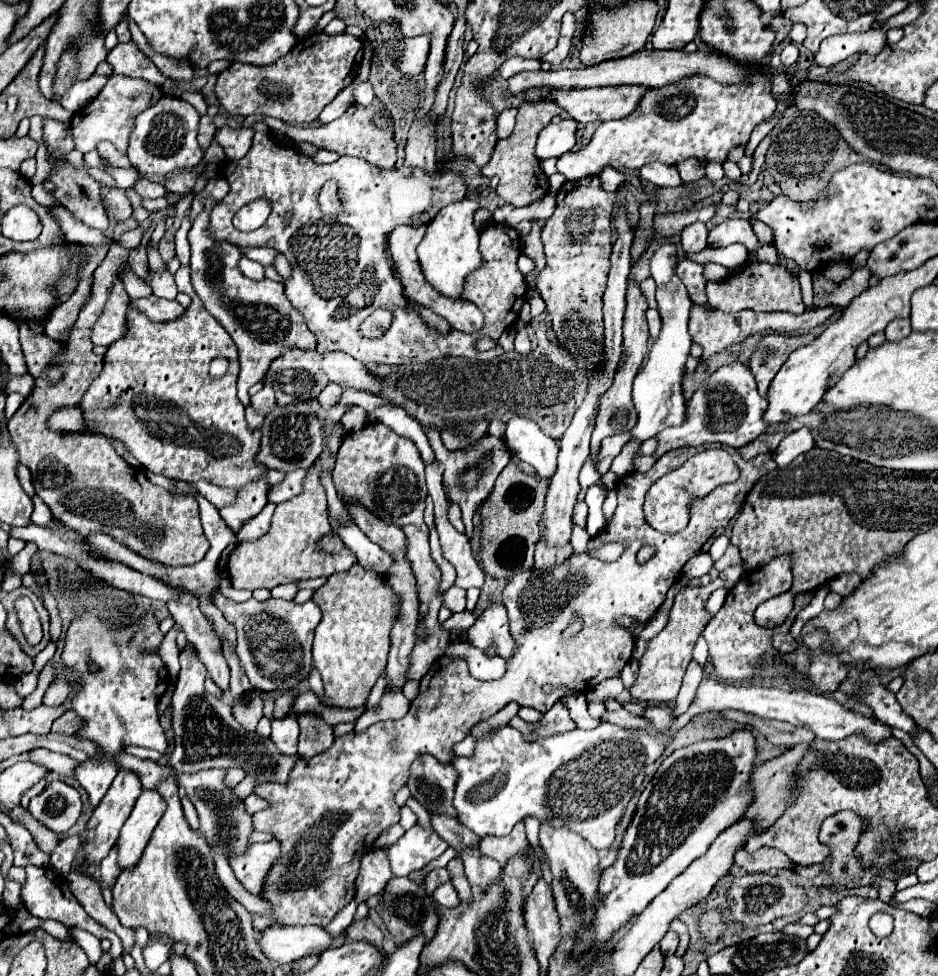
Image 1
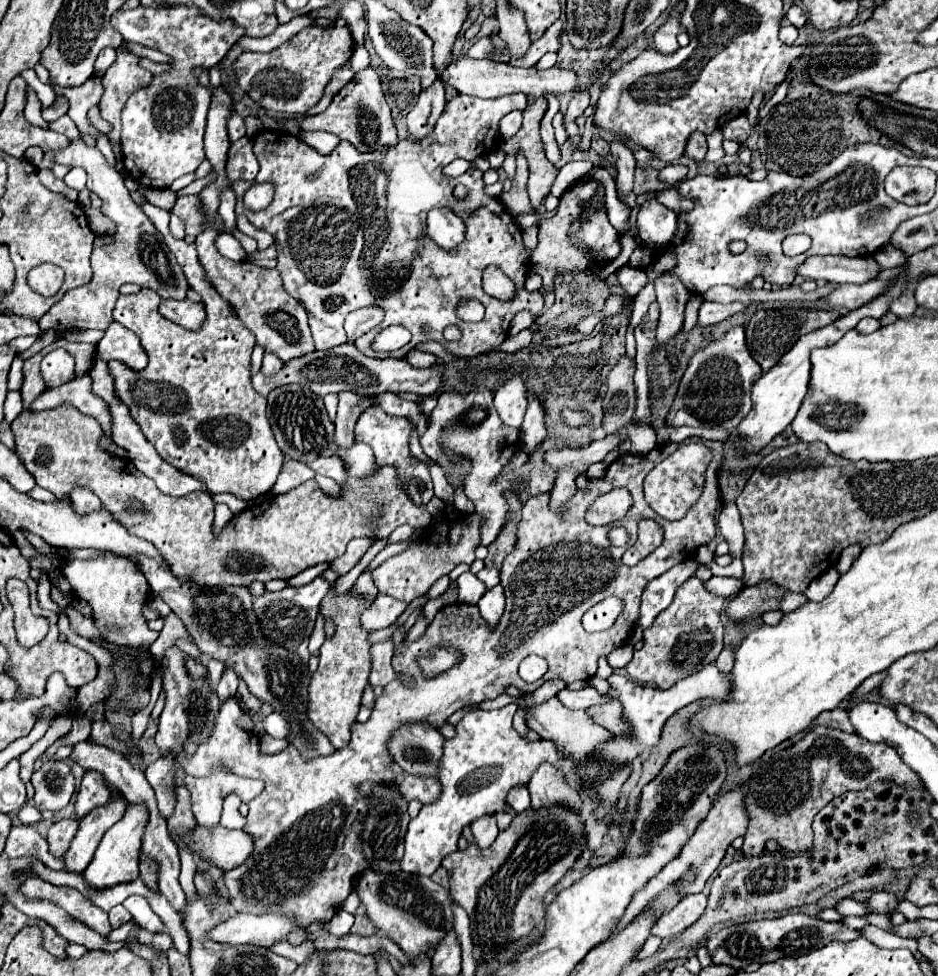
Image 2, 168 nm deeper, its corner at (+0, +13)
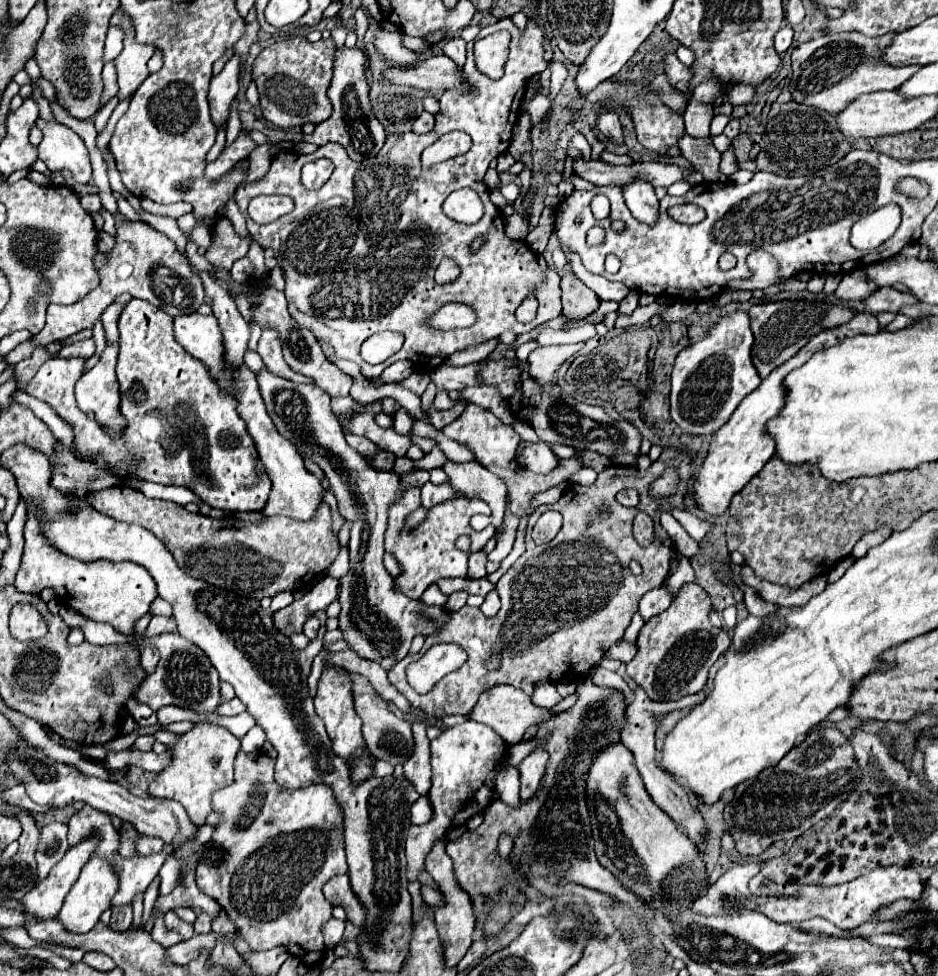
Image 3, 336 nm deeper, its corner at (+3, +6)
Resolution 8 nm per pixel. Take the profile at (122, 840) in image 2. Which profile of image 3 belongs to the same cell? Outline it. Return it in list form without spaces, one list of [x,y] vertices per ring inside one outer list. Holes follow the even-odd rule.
[[[90,858],[86,862],[86,866],[82,868],[76,884],[68,892],[68,896],[64,900],[64,906],[62,906],[62,910],[56,918],[62,922],[62,926],[66,930],[70,930],[74,934],[90,932],[98,924],[102,912],[110,908],[110,900],[116,894],[116,890],[118,890],[118,878],[114,874],[114,868],[102,858]]]

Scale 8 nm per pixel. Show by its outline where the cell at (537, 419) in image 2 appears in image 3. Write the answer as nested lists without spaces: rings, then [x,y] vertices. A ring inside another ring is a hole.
[[[564,344],[564,346],[538,346],[530,356],[530,372],[538,382],[544,382],[548,388],[554,384],[554,376],[564,360],[572,358],[582,344]]]

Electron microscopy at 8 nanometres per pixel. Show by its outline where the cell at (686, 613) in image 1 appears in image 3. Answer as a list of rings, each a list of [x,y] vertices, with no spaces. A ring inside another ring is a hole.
[[[684,584],[678,598],[670,604],[670,608],[654,618],[650,618],[640,634],[638,634],[638,652],[634,656],[632,662],[626,664],[626,672],[628,676],[640,684],[646,694],[652,698],[652,700],[660,700],[660,702],[666,702],[666,700],[680,700],[688,694],[698,694],[702,692],[706,680],[708,680],[708,672],[710,668],[714,666],[714,662],[718,660],[720,654],[724,654],[730,646],[730,636],[722,630],[722,628],[716,628],[710,624],[710,614],[712,606],[710,606],[710,596],[706,594],[706,590],[698,584]]]

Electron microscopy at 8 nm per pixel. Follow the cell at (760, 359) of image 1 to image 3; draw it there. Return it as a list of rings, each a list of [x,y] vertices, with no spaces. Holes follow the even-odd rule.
[[[780,300],[780,302],[768,302],[768,304],[754,304],[748,314],[752,320],[752,332],[754,332],[752,362],[760,378],[766,378],[774,368],[788,362],[790,356],[794,356],[804,344],[808,344],[810,338],[816,336],[820,330],[828,330],[844,322],[850,322],[856,310],[844,308],[838,304],[814,302],[814,300]]]

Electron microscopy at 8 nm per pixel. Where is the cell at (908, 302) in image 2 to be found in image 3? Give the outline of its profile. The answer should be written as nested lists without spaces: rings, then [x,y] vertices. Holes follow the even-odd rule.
[[[890,286],[886,288],[880,288],[876,290],[872,296],[868,296],[864,300],[864,306],[866,306],[866,312],[872,312],[872,314],[878,314],[878,312],[898,312],[902,306],[906,304],[916,304],[918,300],[912,296],[912,294],[904,294],[904,292],[898,292]]]

